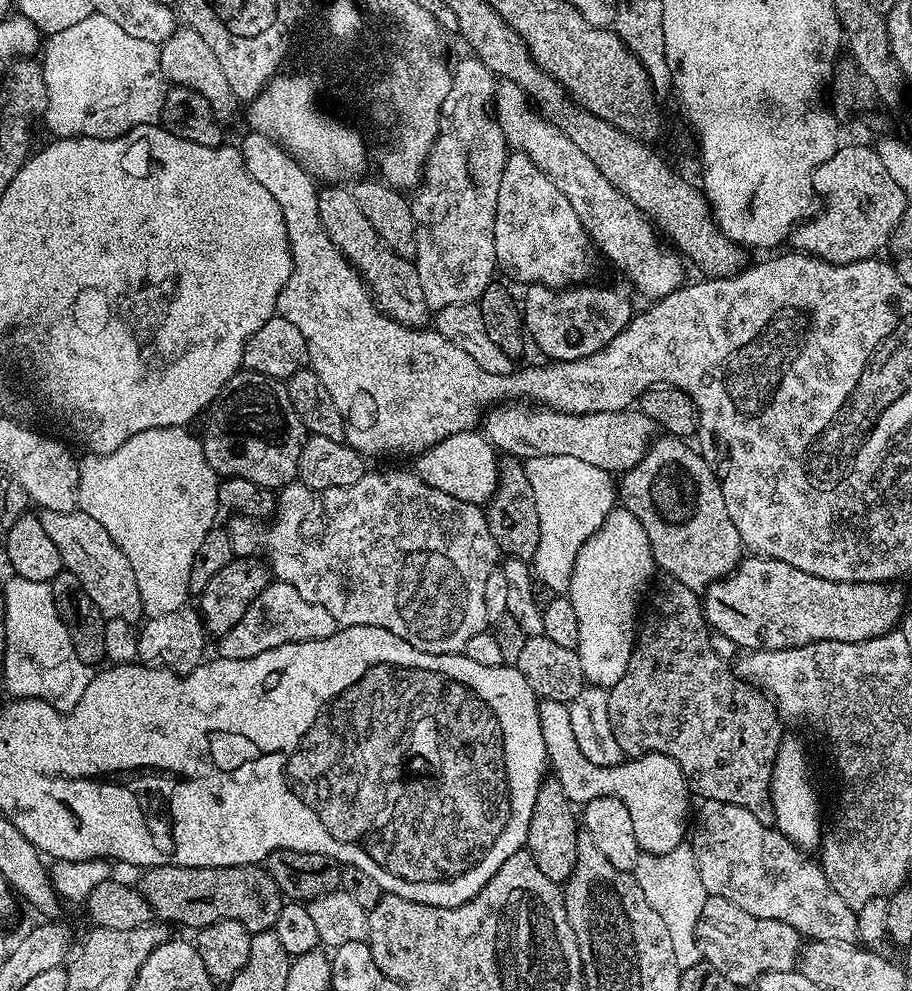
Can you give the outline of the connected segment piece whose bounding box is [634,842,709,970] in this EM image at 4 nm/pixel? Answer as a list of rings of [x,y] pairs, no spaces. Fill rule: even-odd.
[[[683,842],[669,853],[641,855],[636,864],[636,884],[642,886],[642,894],[646,894],[646,902],[654,906],[658,918],[666,922],[666,930],[670,933],[670,943],[674,945],[674,958],[682,970],[688,970],[701,963],[700,947],[696,944],[696,927],[702,914],[702,906],[709,895],[703,888],[698,862],[695,861],[691,843]]]

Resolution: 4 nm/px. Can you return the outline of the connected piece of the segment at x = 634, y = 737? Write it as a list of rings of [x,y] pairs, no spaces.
[[[670,575],[663,579],[656,593],[655,588],[651,593],[652,601],[651,596],[647,601],[648,613],[645,616],[643,613],[626,674],[608,689],[608,713],[614,738],[618,738],[625,757],[657,752],[672,758],[681,767],[693,797],[745,807],[763,826],[773,827],[776,816],[772,813],[772,767],[782,739],[782,721],[776,705],[763,691],[739,679],[730,664],[716,653],[701,597],[681,580]]]

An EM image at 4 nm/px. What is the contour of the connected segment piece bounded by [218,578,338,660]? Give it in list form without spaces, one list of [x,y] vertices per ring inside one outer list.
[[[283,578],[275,582],[269,582],[266,590],[250,602],[246,614],[234,622],[234,626],[225,636],[219,637],[221,660],[245,660],[254,658],[266,650],[274,650],[274,646],[286,646],[287,644],[297,644],[307,640],[321,640],[330,638],[338,630],[336,619],[322,606],[314,602],[306,602],[298,590],[294,590],[292,584],[288,584]]]

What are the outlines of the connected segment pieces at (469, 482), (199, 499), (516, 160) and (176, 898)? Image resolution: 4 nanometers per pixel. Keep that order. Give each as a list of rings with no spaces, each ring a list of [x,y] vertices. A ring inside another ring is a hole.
[[[469,430],[448,436],[415,457],[414,471],[430,486],[467,504],[487,505],[496,489],[498,453],[479,431]]]
[[[184,426],[142,430],[138,434],[131,436],[126,442],[122,442],[122,446],[118,446],[113,452],[107,452],[105,456],[85,455],[85,460],[81,459],[78,464],[80,471],[78,490],[76,491],[78,508],[81,512],[85,512],[94,518],[95,521],[100,522],[102,527],[106,529],[106,534],[110,534],[112,541],[120,547],[122,554],[126,554],[126,558],[130,558],[130,566],[134,566],[134,578],[138,578],[138,594],[142,598],[144,611],[149,617],[170,614],[189,603],[190,566],[194,566],[194,554],[198,550],[198,546],[202,546],[202,538],[206,538],[206,534],[211,532],[217,523],[216,512],[219,513],[221,511],[221,506],[218,502],[218,490],[216,489],[218,483],[216,472],[210,466],[210,462],[206,462],[203,443],[197,437],[195,440],[188,431],[189,429]]]
[[[513,151],[502,170],[502,182],[498,182],[497,216],[494,218],[494,250],[501,269],[509,268],[524,286],[572,286],[584,282],[591,274],[588,265],[590,239],[582,223],[571,209],[570,201],[542,170],[531,161],[526,153]]]
[[[163,864],[143,873],[138,881],[138,889],[161,921],[171,922],[173,925],[185,924],[191,930],[205,928],[214,922],[236,920],[253,934],[266,932],[275,929],[278,914],[286,903],[267,867],[260,864],[221,868],[187,868],[177,864]]]

